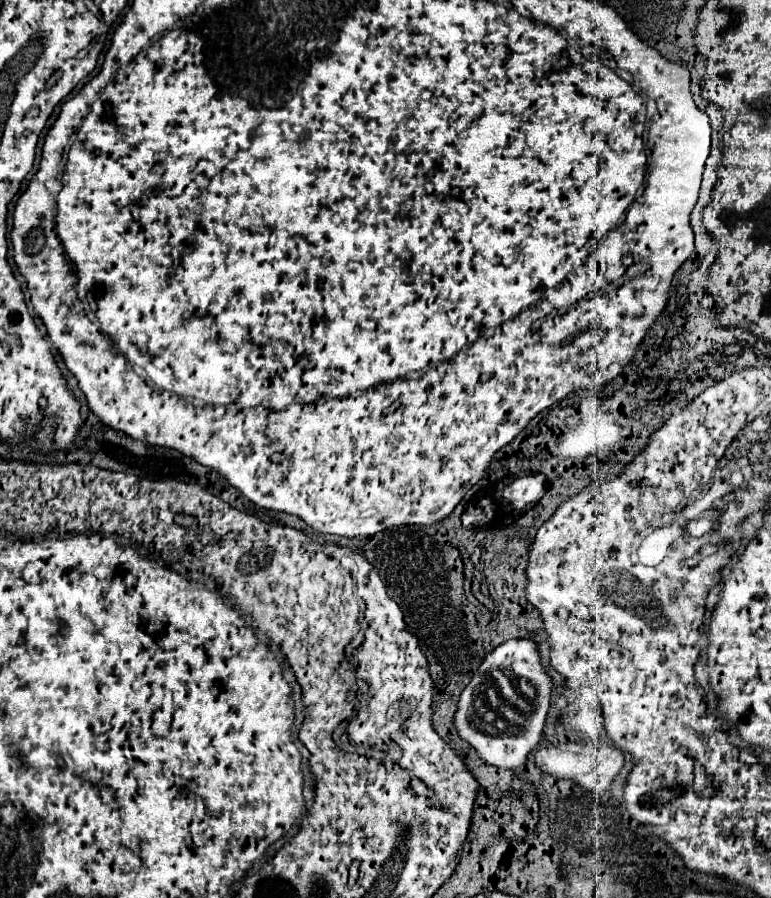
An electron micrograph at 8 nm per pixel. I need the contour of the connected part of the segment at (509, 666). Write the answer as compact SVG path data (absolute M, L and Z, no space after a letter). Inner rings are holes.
M532 638L508 640L484 658L478 672L464 688L456 712L456 730L464 742L476 748L482 762L494 764L498 768L520 768L526 764L528 754L544 740L544 724L550 710L550 690L552 676L542 666L538 644Z

